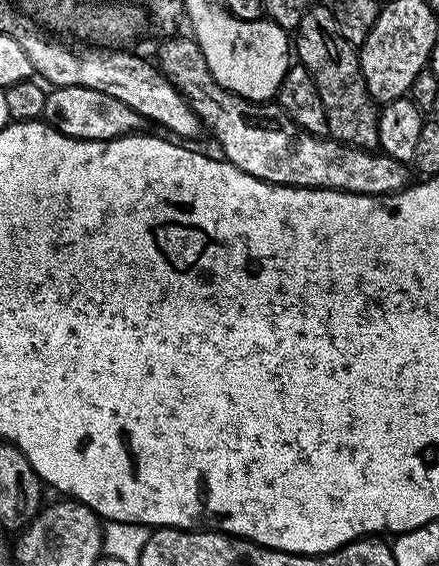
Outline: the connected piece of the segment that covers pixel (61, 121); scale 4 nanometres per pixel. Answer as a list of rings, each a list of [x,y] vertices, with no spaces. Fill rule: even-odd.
[[[58,86],[48,91],[44,121],[67,136],[88,142],[106,142],[125,134],[136,134],[143,126],[135,108],[127,108],[127,104],[115,100],[115,96],[107,96],[107,92],[78,86]]]

